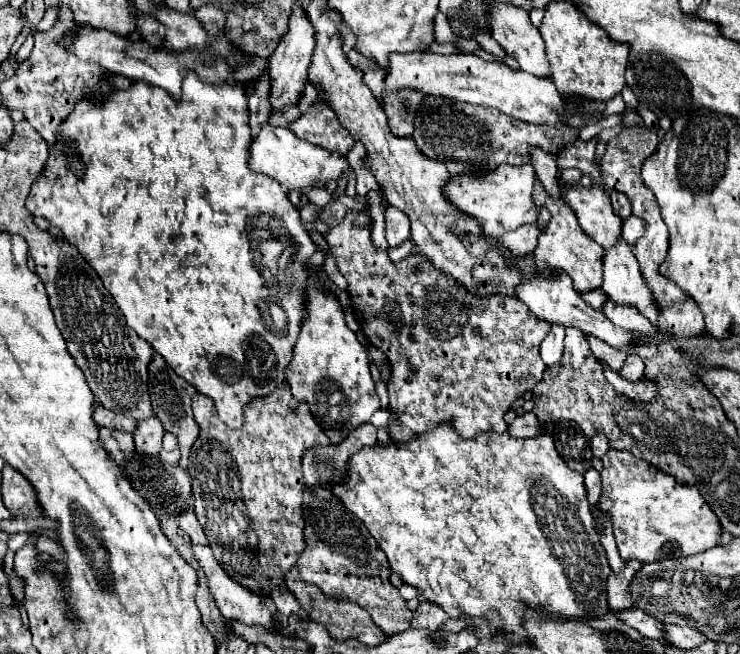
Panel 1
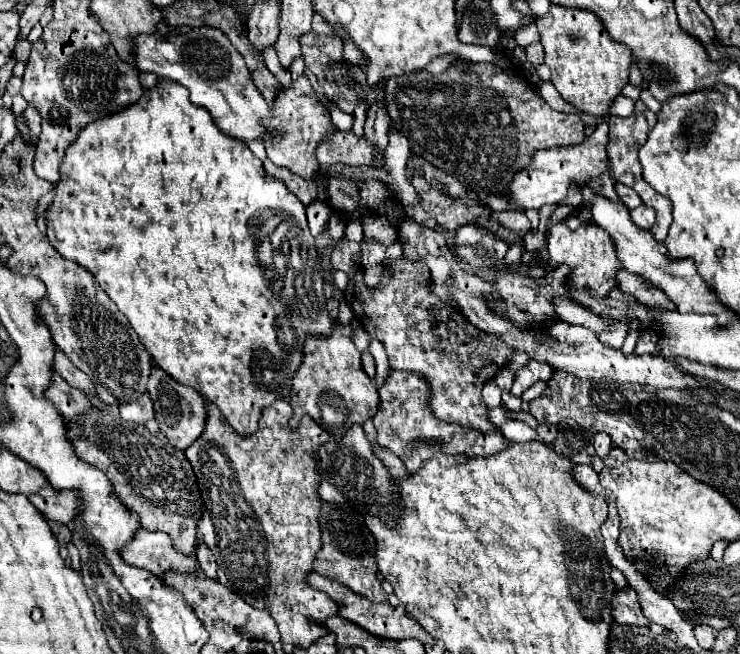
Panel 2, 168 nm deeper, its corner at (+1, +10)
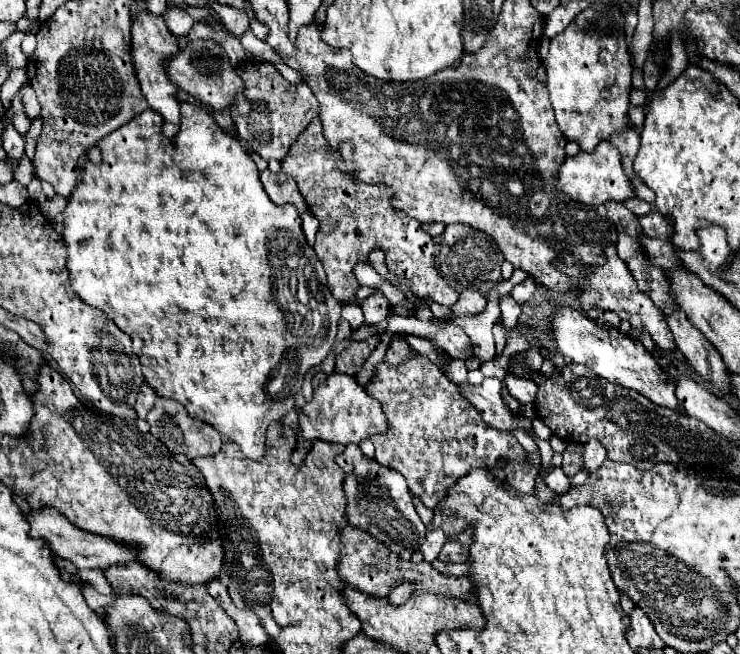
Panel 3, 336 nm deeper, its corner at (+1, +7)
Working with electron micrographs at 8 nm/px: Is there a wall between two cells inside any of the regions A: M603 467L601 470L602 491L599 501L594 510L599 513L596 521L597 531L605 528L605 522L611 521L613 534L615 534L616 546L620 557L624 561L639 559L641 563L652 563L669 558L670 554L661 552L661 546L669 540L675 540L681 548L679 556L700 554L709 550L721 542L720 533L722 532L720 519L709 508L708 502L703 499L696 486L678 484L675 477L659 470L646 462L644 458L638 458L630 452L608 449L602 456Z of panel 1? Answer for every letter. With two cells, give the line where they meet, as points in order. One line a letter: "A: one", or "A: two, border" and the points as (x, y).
A: one

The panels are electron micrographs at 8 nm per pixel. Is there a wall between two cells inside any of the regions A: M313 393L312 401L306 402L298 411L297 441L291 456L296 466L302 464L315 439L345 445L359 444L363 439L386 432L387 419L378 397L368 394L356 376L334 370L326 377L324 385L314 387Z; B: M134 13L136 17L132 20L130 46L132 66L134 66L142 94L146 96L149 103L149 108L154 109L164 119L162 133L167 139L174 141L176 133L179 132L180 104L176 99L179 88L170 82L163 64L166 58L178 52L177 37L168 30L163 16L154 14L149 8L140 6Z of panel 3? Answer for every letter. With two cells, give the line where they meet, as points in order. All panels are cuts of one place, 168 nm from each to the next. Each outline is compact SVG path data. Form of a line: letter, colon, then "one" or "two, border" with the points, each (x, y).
A: one
B: one

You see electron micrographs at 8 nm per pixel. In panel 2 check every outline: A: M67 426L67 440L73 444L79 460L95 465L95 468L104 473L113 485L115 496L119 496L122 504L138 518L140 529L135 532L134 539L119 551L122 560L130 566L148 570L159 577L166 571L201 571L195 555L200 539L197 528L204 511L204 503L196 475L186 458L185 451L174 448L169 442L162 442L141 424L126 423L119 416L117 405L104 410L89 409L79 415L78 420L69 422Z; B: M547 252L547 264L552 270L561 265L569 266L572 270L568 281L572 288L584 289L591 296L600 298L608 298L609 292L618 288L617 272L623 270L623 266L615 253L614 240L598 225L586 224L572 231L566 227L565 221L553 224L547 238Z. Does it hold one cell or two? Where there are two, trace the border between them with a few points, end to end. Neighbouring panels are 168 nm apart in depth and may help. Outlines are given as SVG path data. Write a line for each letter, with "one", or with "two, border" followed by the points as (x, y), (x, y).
A: two, border (140, 527), (149, 531), (163, 531), (170, 537), (170, 543), (178, 551), (194, 557)
B: one

